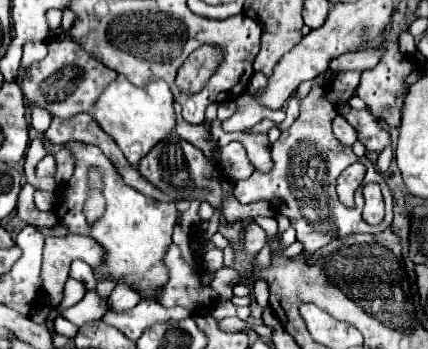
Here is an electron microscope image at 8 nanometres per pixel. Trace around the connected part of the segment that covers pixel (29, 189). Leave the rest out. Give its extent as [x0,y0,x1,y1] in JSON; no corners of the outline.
[17,185,57,227]

